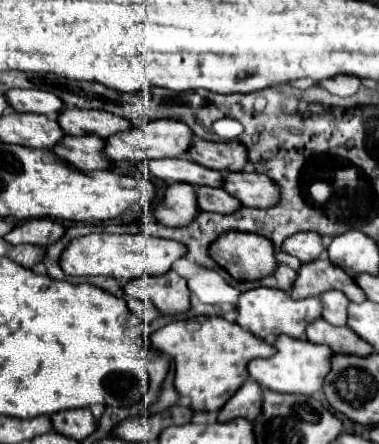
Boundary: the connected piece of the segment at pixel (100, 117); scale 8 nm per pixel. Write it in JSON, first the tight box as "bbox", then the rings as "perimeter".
{"bbox":[58,108,132,140],"perimeter":[[[66,108],[58,116],[58,122],[64,128],[64,132],[70,136],[96,134],[104,140],[132,128],[132,122],[122,116],[104,110],[80,110],[80,108]]]}

